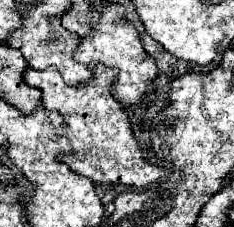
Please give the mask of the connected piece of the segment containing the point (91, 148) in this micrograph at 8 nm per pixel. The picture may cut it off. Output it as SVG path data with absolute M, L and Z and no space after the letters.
M48 67L44 71L28 69L24 79L28 85L38 87L42 91L42 103L46 109L54 109L64 117L66 123L66 137L74 149L74 155L66 157L66 165L96 185L112 183L112 185L126 185L132 189L148 189L168 171L164 167L152 165L142 157L142 149L134 137L134 129L124 107L114 99L112 87L118 79L114 69L98 67L92 73L94 79L88 85L70 87L64 83L62 75L56 67Z

